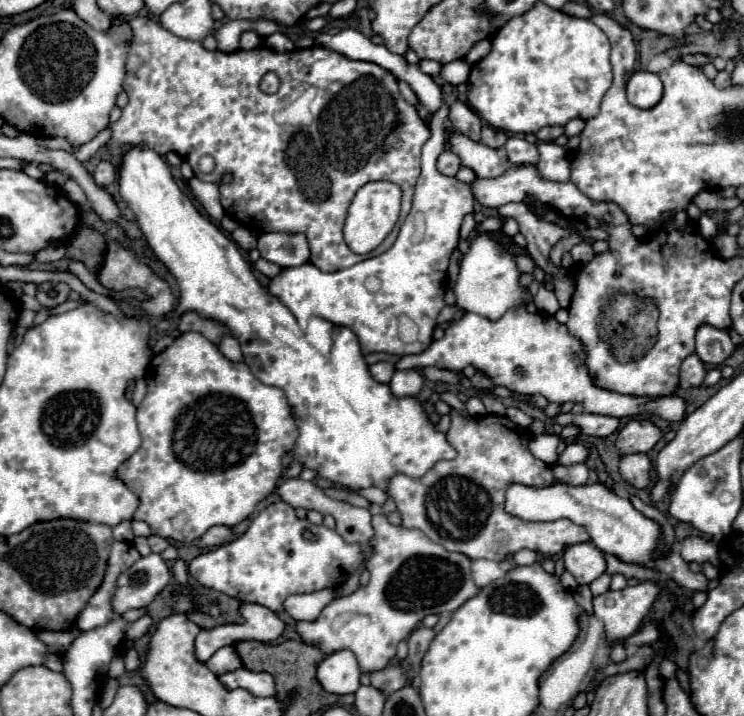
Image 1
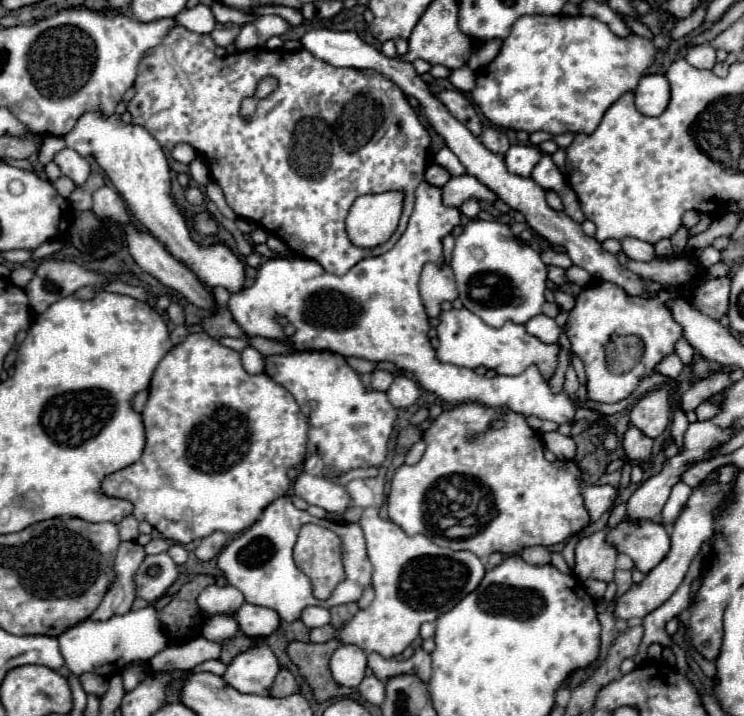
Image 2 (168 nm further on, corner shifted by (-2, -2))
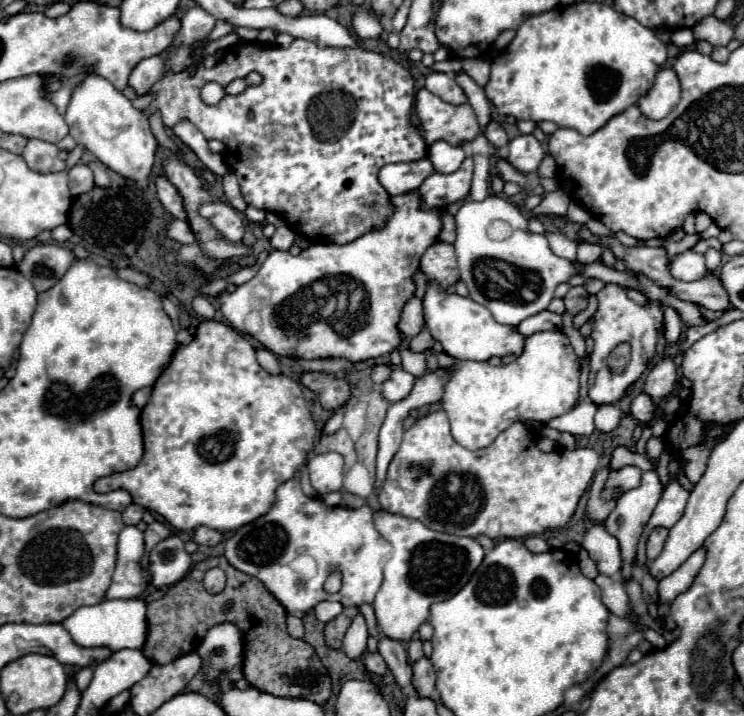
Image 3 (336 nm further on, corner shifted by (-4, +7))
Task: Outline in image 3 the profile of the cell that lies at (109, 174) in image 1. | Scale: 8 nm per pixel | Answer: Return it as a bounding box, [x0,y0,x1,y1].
[70,164,94,196]

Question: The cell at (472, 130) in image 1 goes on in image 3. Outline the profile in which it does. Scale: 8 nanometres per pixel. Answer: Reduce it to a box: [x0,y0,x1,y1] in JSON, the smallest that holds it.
[424,72,466,104]

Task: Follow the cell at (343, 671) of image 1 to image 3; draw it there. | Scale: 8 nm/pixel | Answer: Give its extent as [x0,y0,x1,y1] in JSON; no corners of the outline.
[342,614,368,660]

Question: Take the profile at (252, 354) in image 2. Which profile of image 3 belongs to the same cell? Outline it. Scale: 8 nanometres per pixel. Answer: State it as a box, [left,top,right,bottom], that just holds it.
[256,350,282,374]

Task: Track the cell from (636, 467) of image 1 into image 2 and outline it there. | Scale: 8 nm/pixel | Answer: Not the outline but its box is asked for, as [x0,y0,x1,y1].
[622,427,652,463]

